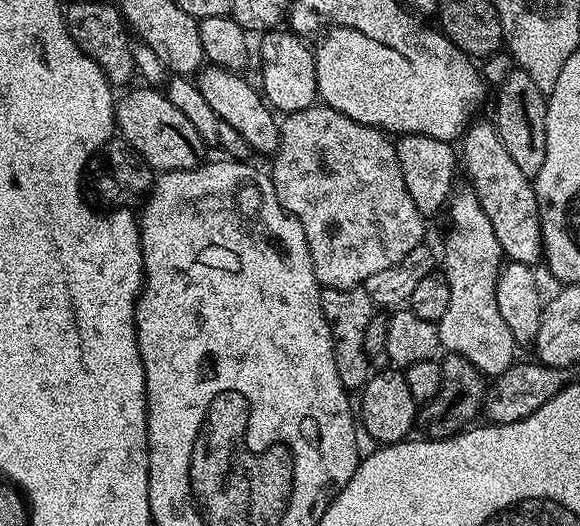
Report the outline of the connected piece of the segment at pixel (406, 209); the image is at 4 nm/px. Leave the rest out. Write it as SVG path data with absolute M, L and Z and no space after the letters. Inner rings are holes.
M315 104L304 108L300 112L292 112L281 119L278 132L278 148L272 156L274 170L269 171L269 176L274 181L276 196L280 204L286 209L290 217L296 219L300 228L304 228L304 236L308 240L308 252L312 260L312 268L316 272L316 280L323 288L340 288L350 290L353 286L362 286L368 276L373 276L376 272L381 272L383 268L392 268L392 264L400 264L412 248L423 245L426 234L427 219L417 210L412 197L408 194L405 187L404 172L401 170L400 160L398 159L395 143L383 131L376 126L365 126L340 112L336 112L325 104Z

